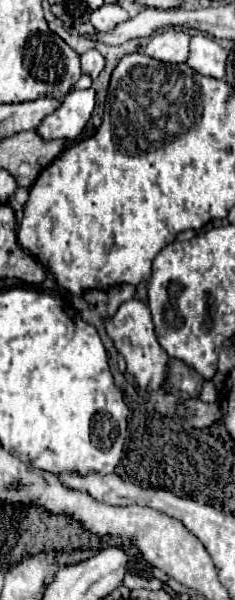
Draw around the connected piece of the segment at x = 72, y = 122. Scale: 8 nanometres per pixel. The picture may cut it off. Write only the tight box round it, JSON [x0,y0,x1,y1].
[36,90,94,140]

